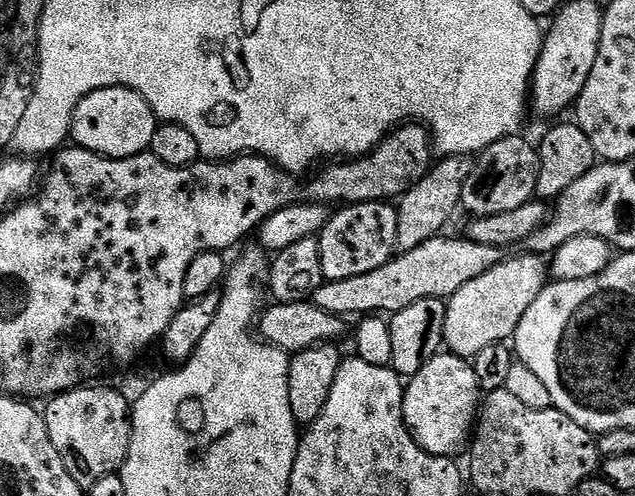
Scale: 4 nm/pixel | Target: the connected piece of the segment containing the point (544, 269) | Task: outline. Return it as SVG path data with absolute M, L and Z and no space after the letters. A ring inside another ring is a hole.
M523 252L522 257L507 256L492 271L484 271L472 283L464 283L446 301L444 319L445 348L458 357L473 359L483 347L506 343L518 330L524 311L548 284L548 265L541 256Z

